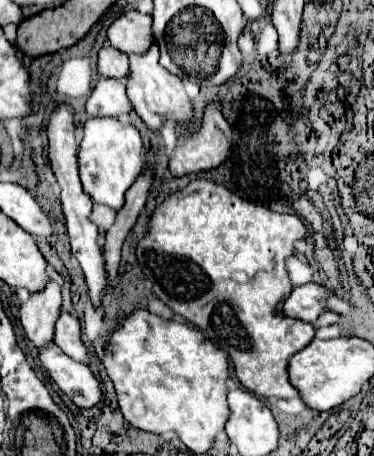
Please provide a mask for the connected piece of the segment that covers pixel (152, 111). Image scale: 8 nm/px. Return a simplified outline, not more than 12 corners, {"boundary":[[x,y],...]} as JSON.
{"boundary":[[156,41],[130,55],[126,93],[152,131],[192,119],[190,99],[158,63]]}

